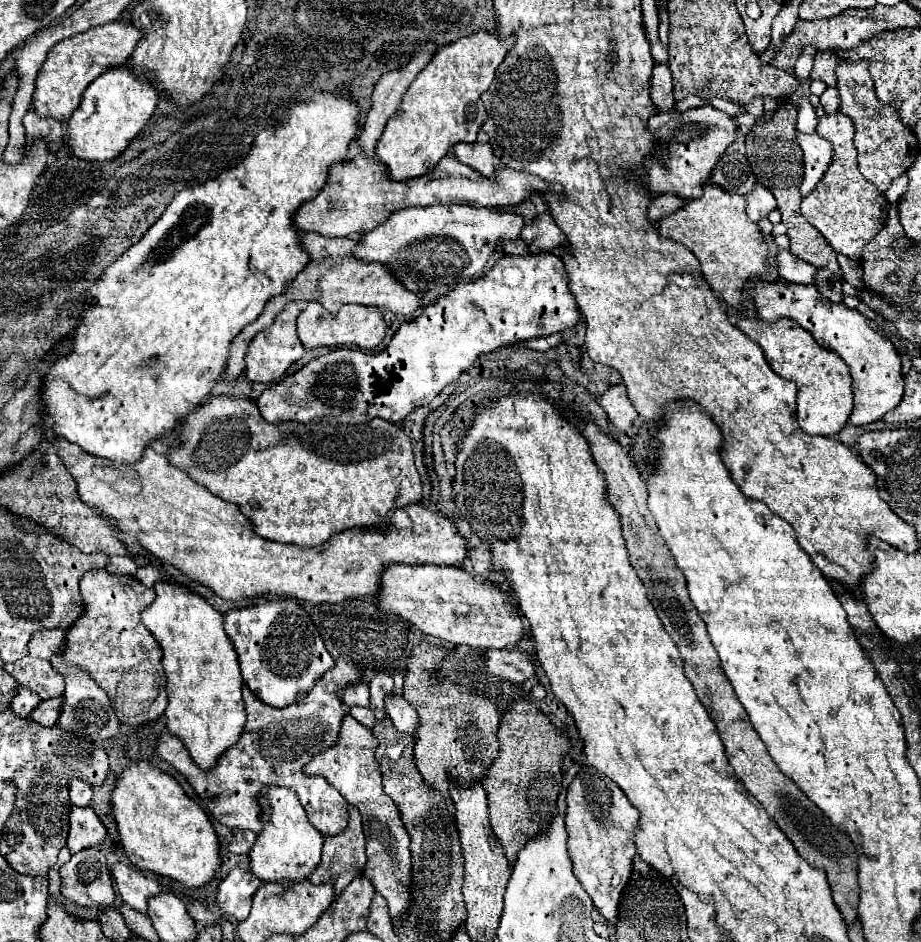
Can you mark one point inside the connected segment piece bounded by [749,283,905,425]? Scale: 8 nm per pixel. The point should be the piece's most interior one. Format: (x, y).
(875, 365)

